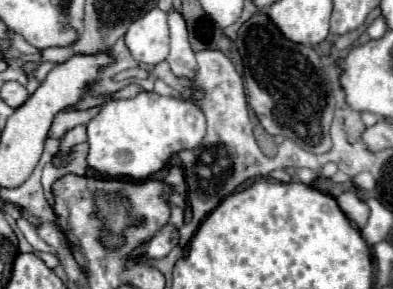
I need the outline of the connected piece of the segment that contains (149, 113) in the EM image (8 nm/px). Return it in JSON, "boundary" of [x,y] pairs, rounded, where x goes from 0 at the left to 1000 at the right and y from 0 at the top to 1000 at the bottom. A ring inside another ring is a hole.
{"boundary":[[[361,318],[326,346],[275,353],[224,429],[224,574],[265,616],[377,623],[463,519],[499,512],[524,464],[524,408],[494,360],[463,339],[422,339]]]}

